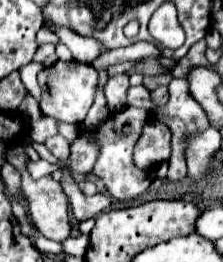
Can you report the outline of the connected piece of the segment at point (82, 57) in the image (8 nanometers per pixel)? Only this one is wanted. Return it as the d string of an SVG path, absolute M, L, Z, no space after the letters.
M52 23L46 25L50 31L54 31L60 41L72 51L72 57L74 61L82 61L82 63L92 63L98 55L100 55L100 43L94 41L94 39L88 39L88 37L82 37L66 27L56 27Z

